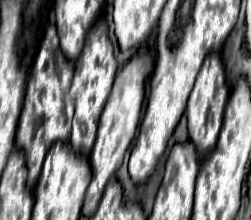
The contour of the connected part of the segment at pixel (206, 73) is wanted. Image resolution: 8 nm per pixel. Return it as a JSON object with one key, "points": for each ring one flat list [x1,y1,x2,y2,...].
{"points":[[212,52,206,56,200,72,198,72,198,78,196,78,196,84,190,92,190,98,188,98,188,108,186,108,186,118,188,118,188,134,190,134,190,140,194,142,200,158,204,158,216,144,218,140,218,132,220,132,220,126,222,126,222,112,224,112,224,104,228,100,228,84,226,84,226,76,224,76,224,66,222,66,222,58,218,52]]}

